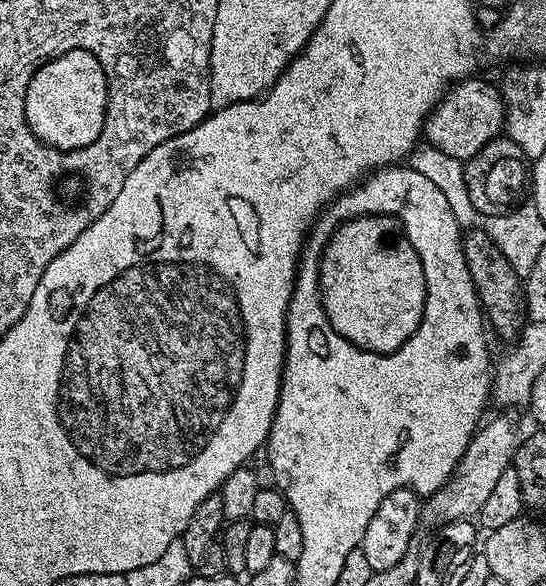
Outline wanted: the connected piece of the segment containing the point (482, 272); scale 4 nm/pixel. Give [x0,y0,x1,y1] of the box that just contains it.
[462,230,526,342]

